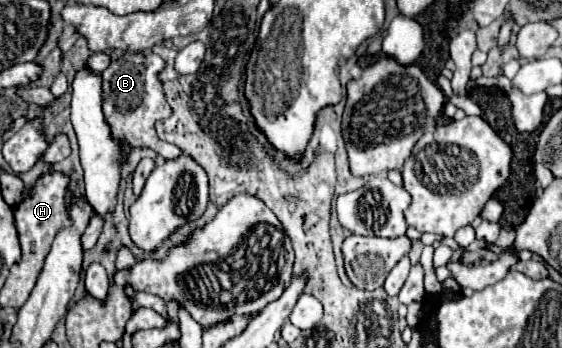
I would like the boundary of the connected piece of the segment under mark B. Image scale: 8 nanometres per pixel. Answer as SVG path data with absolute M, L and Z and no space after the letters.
M123 54L119 60L113 60L109 68L105 68L103 74L103 110L105 118L109 118L109 124L113 126L115 138L125 138L131 146L149 146L159 152L163 148L163 142L157 138L153 122L155 118L167 118L169 106L165 102L159 72L163 70L165 62L155 56L143 56L143 54Z

